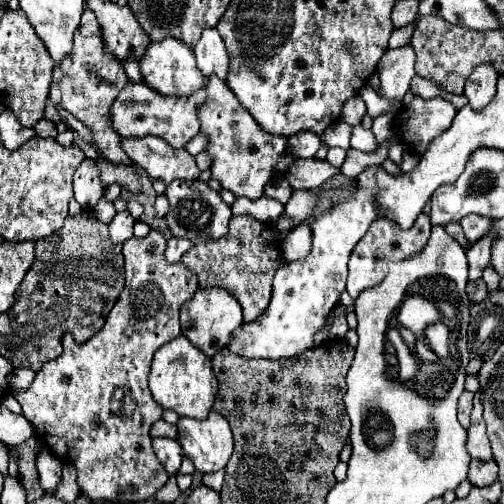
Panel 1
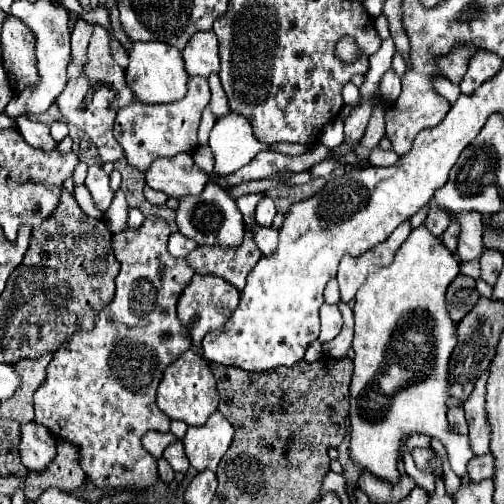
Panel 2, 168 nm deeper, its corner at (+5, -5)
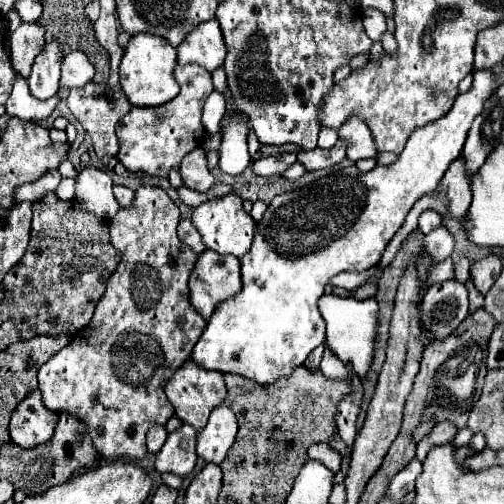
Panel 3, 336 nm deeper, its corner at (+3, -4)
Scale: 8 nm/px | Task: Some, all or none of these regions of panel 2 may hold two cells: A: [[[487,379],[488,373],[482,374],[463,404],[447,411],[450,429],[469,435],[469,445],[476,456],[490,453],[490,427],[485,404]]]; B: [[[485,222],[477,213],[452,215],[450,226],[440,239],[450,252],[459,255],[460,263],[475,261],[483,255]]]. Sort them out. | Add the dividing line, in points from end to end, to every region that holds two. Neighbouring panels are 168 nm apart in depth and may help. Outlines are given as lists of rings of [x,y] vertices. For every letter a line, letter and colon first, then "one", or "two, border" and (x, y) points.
A: two, border (462, 405), (465, 419), (468, 433)
B: two, border (452, 219), (459, 224), (461, 229), (455, 253)

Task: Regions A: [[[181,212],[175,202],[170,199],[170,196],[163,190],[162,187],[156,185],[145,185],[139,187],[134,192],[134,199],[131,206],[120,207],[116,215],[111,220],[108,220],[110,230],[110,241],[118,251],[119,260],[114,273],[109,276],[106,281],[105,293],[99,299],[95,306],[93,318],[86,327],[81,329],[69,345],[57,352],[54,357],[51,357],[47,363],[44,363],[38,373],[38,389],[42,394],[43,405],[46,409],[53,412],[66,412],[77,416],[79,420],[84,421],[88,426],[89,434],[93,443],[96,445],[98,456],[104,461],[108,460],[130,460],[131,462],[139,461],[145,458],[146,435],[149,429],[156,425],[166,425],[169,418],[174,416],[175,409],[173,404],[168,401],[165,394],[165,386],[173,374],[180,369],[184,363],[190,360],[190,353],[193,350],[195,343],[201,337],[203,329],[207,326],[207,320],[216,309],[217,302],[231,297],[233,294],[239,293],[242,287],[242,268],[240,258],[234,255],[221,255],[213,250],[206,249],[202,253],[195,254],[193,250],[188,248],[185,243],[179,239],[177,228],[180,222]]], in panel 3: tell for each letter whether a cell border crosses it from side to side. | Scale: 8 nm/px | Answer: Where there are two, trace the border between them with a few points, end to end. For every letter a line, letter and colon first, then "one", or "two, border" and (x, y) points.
A: two, border (197, 254), (187, 280), (189, 301), (206, 320)

